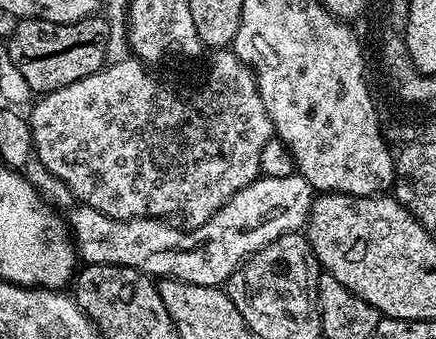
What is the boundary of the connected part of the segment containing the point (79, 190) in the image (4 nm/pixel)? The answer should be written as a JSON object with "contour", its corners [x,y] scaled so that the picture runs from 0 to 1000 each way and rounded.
{"contour":[[[495,147],[484,156],[486,192],[461,224],[443,236],[383,236],[376,224],[356,224],[337,186],[310,171],[275,180],[268,189],[250,186],[229,209],[188,230],[149,260],[122,271],[103,271],[92,295],[76,313],[73,330],[62,333],[64,366],[73,378],[73,434],[80,469],[94,472],[161,563],[177,581],[181,599],[206,608],[234,631],[264,649],[337,649],[342,643],[388,643],[385,637],[415,637],[433,676],[463,667],[498,619],[523,593],[530,578],[546,572],[573,537],[596,519],[596,469],[601,431],[626,410],[624,363],[610,336],[610,319],[596,286],[587,251],[587,221],[578,204],[544,171],[539,150]]]}

